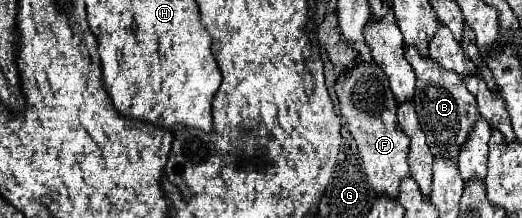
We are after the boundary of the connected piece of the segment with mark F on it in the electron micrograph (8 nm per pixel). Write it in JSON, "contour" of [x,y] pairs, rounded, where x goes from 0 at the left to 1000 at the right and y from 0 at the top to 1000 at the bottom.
{"contour":[[[688,280],[676,317],[665,317],[646,353],[638,408],[649,445],[653,528],[665,546],[665,592],[672,601],[695,729],[695,775],[703,794],[707,849],[722,894],[741,885],[745,904],[761,904],[768,821],[787,803],[780,757],[784,628],[761,564],[761,463],[745,408],[738,335],[730,335],[730,307],[718,280],[711,280],[707,298]]]}

